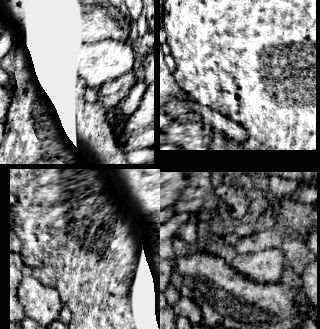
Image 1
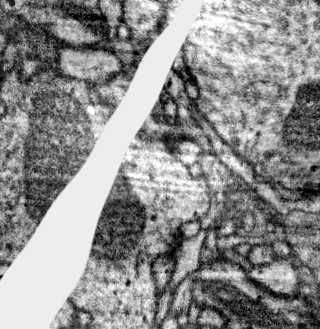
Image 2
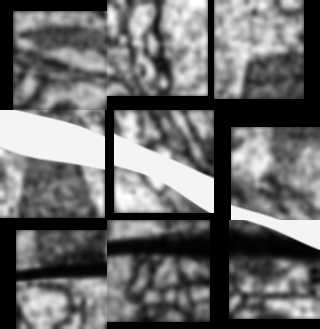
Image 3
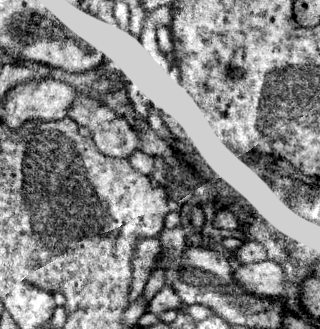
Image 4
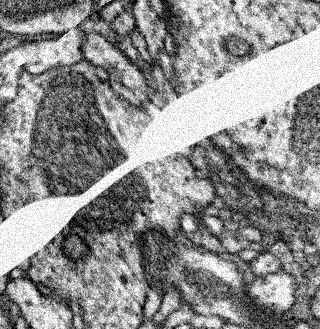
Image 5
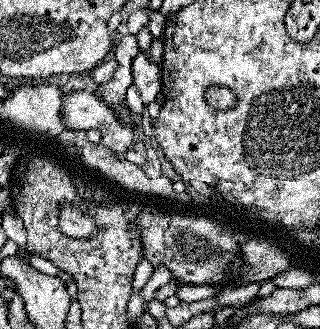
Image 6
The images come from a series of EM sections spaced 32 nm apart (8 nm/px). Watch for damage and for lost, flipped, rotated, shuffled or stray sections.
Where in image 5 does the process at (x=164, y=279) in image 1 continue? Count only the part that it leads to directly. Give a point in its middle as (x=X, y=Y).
(x=183, y=314)

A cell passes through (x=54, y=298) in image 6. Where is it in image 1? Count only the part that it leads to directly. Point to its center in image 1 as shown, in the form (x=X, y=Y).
(x=42, y=303)

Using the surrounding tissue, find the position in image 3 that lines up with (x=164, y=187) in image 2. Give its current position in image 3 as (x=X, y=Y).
(x=135, y=208)

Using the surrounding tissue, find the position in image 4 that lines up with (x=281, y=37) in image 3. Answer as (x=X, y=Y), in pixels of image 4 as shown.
(x=298, y=48)

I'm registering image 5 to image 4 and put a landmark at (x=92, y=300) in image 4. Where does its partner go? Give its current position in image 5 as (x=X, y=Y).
(x=111, y=313)

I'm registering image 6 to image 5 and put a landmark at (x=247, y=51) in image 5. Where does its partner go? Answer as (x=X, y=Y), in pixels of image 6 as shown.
(x=230, y=102)

